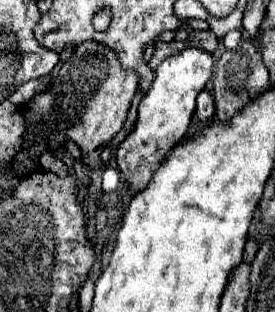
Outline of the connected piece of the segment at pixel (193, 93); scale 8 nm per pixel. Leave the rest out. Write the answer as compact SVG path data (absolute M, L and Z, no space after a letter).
M184 48L182 52L166 58L158 66L150 90L140 100L136 128L126 136L126 140L114 154L120 172L124 174L126 182L134 192L144 190L148 186L166 154L174 146L178 146L178 142L182 142L196 108L196 96L206 88L212 74L214 74L214 54L202 48Z

